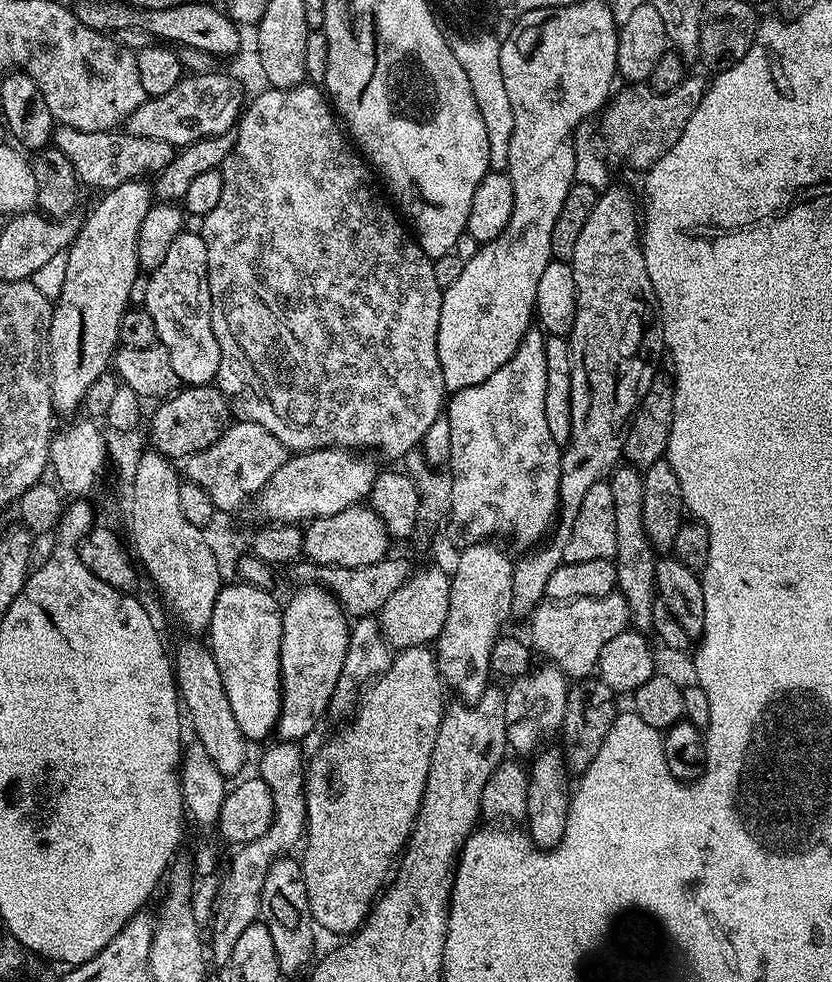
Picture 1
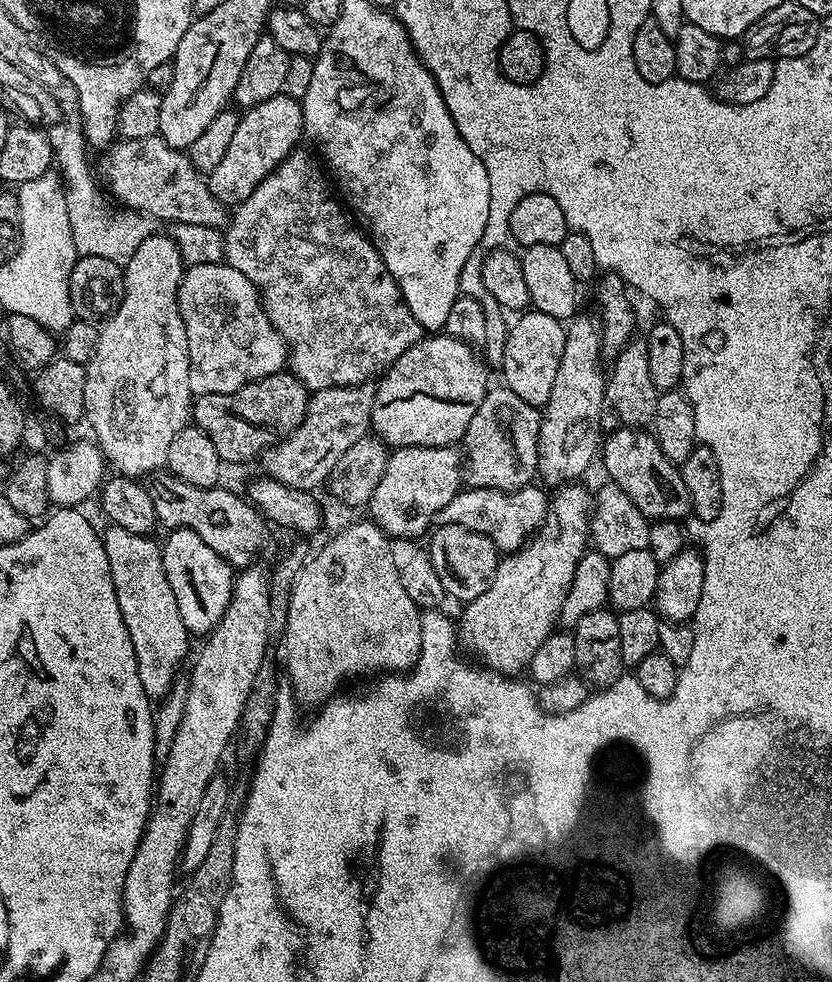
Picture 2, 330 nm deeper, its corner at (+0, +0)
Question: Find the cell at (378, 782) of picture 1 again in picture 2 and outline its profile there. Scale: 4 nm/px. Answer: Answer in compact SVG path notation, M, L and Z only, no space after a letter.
M363 518L357 524L352 524L349 528L344 528L333 540L328 540L324 544L324 549L320 553L315 553L304 568L301 569L293 586L293 594L290 596L289 616L286 618L286 626L282 635L284 642L284 660L288 663L288 676L292 679L290 685L297 701L301 705L316 704L323 706L333 699L341 691L340 683L348 680L351 676L364 676L367 672L380 672L376 674L404 674L407 673L420 658L422 650L422 622L420 621L422 610L414 602L410 602L410 597L406 594L406 589L402 586L400 577L400 564L396 556L392 553L393 541L384 531L372 523L371 519Z

